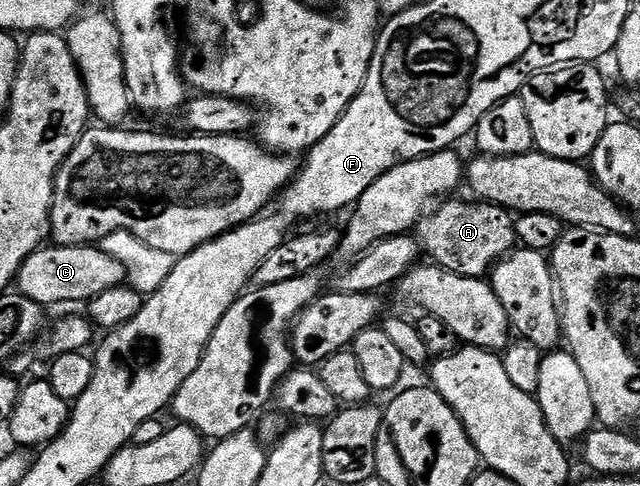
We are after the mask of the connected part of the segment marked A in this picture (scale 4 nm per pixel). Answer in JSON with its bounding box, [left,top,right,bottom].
[417,199,516,277]

